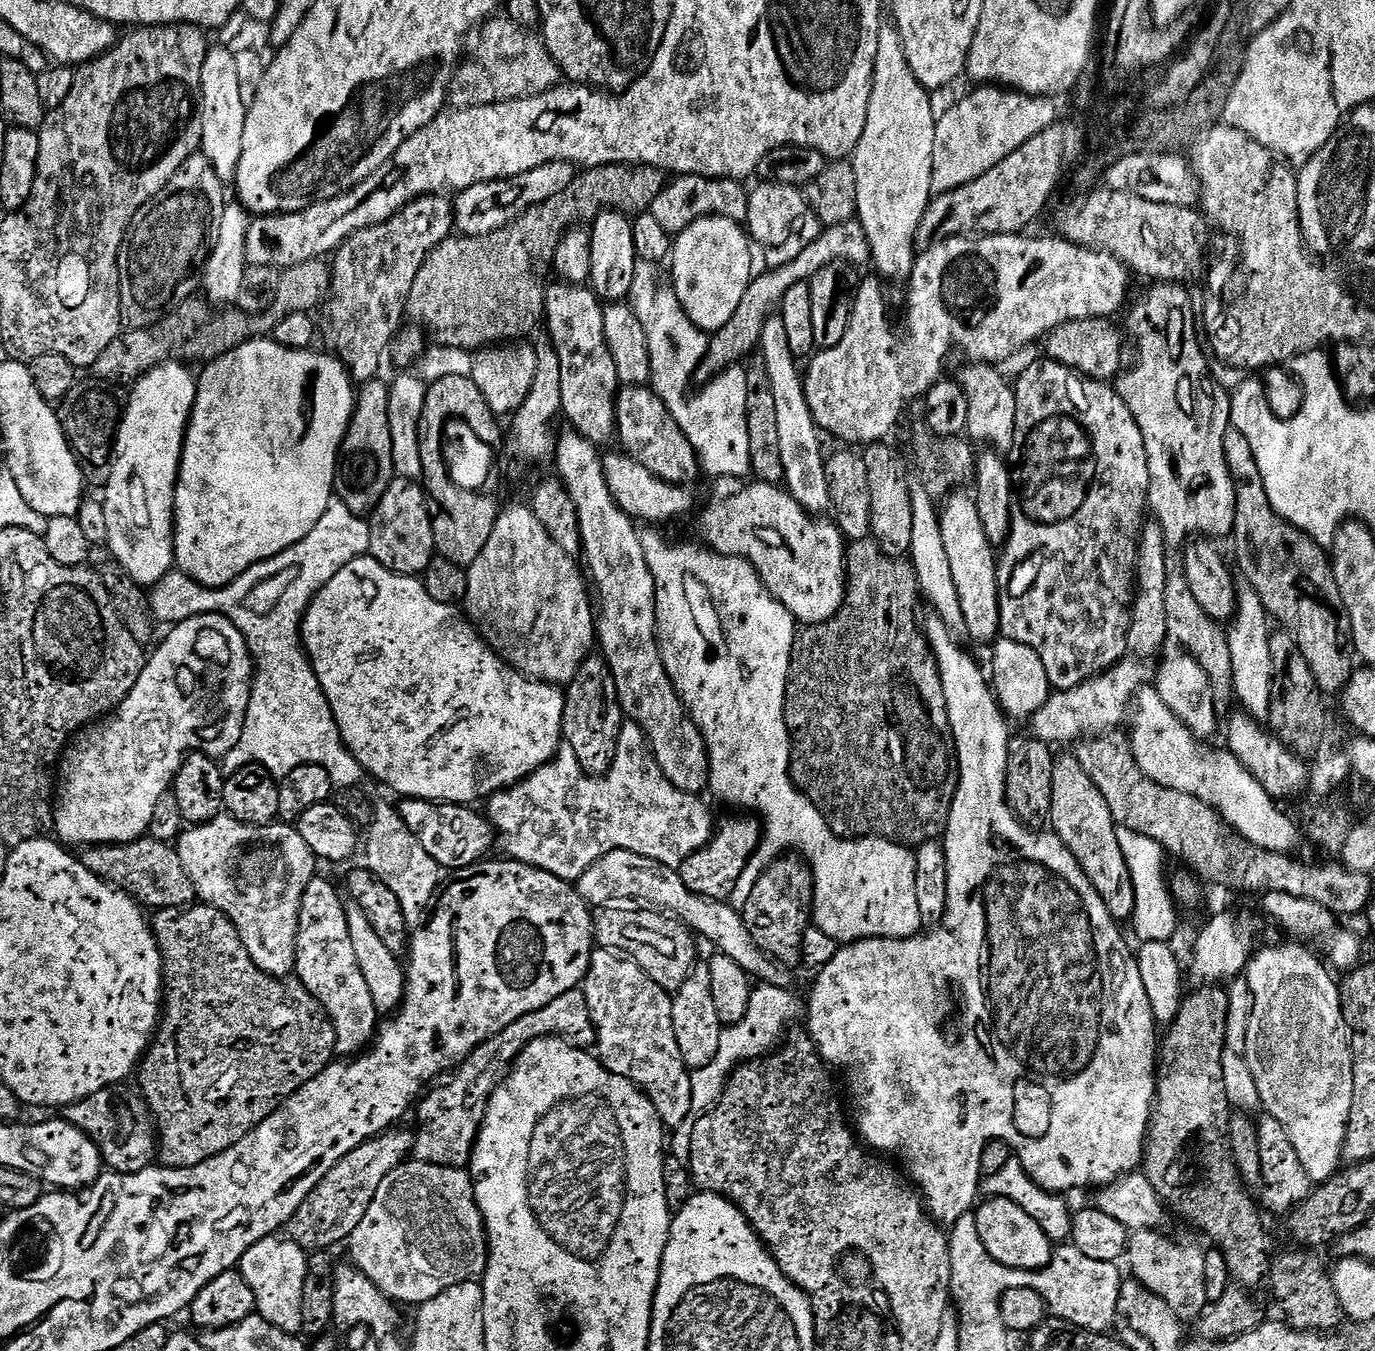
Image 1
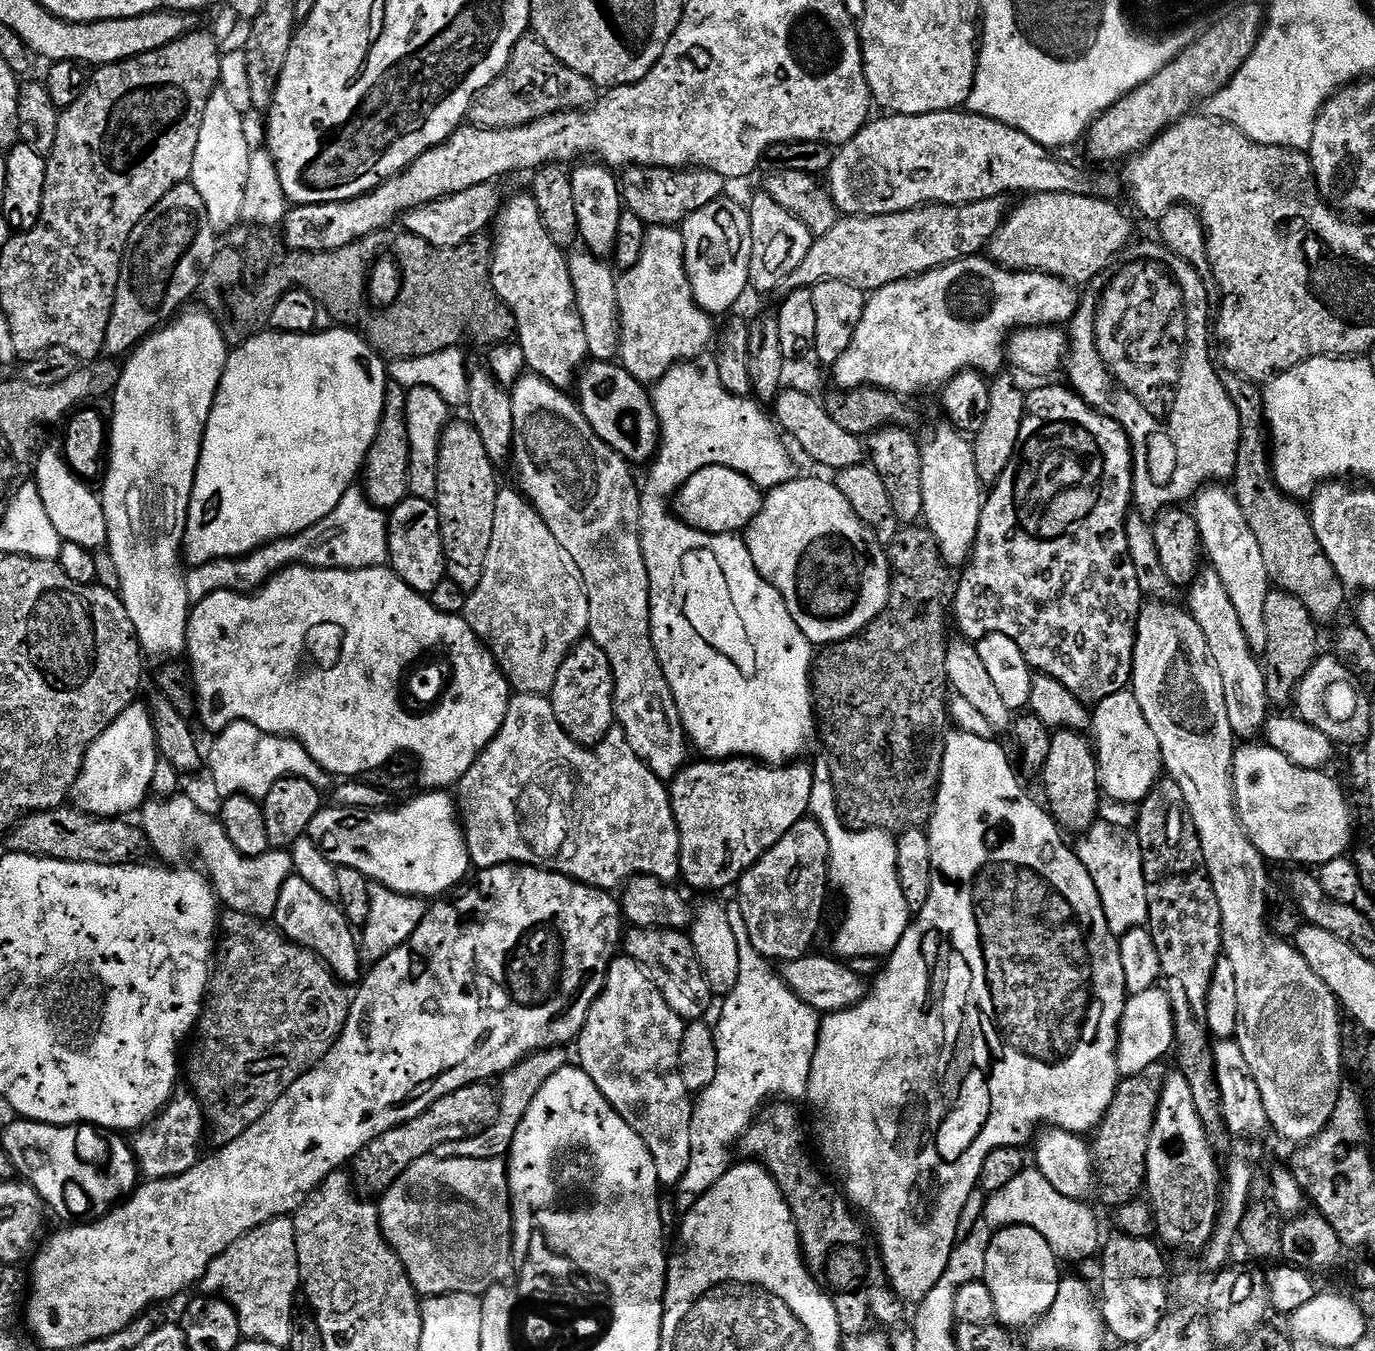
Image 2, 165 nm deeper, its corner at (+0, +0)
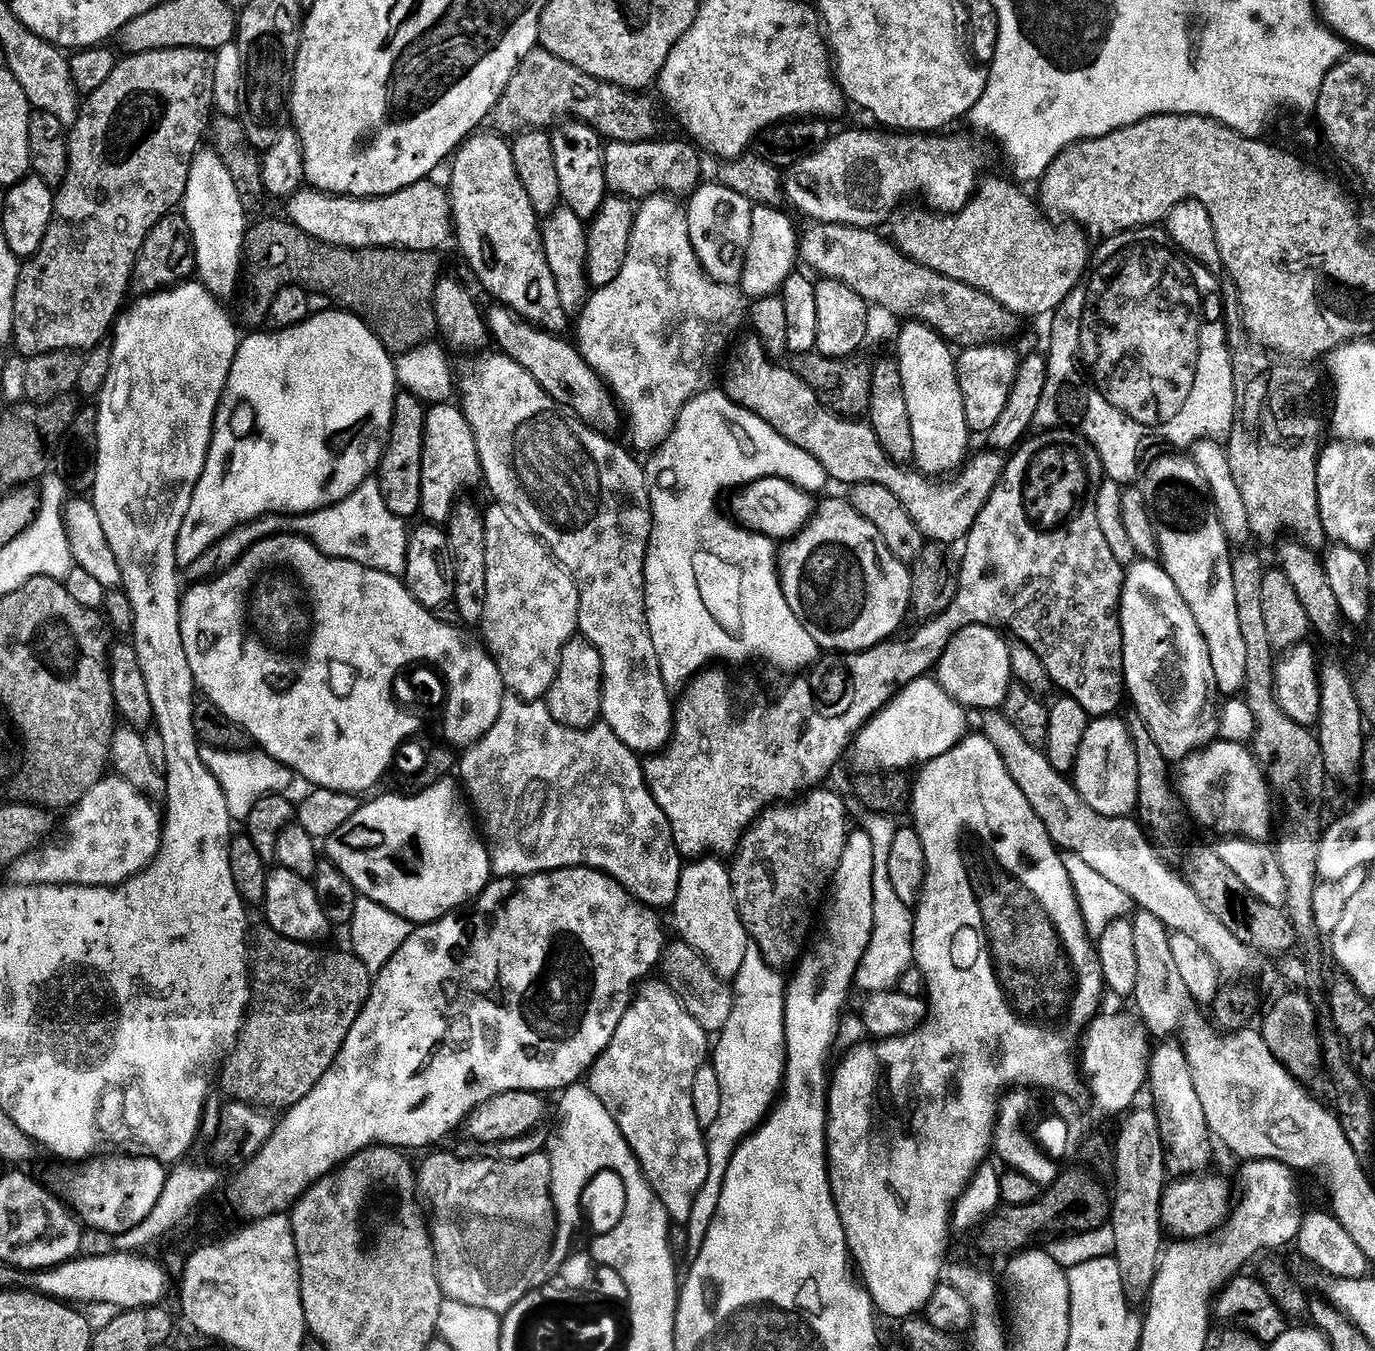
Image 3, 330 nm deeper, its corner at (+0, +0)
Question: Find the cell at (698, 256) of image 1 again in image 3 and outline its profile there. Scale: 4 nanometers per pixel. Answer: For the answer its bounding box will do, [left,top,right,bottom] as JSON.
[686,182,754,285]

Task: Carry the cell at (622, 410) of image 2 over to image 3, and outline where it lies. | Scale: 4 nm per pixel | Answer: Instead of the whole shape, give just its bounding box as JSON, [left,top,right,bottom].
[486,302,622,434]

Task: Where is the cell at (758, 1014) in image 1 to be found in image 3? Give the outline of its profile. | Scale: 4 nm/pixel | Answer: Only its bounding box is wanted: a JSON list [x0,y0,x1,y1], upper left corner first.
[686,941,786,1254]

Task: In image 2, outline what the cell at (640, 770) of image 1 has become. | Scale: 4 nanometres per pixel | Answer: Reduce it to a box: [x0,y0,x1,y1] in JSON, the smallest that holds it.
[458,694,680,890]

